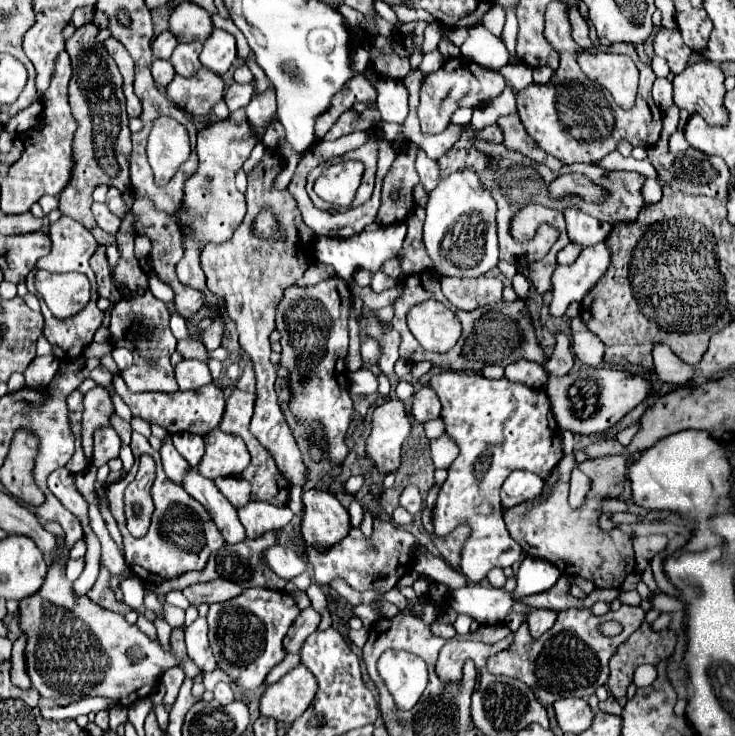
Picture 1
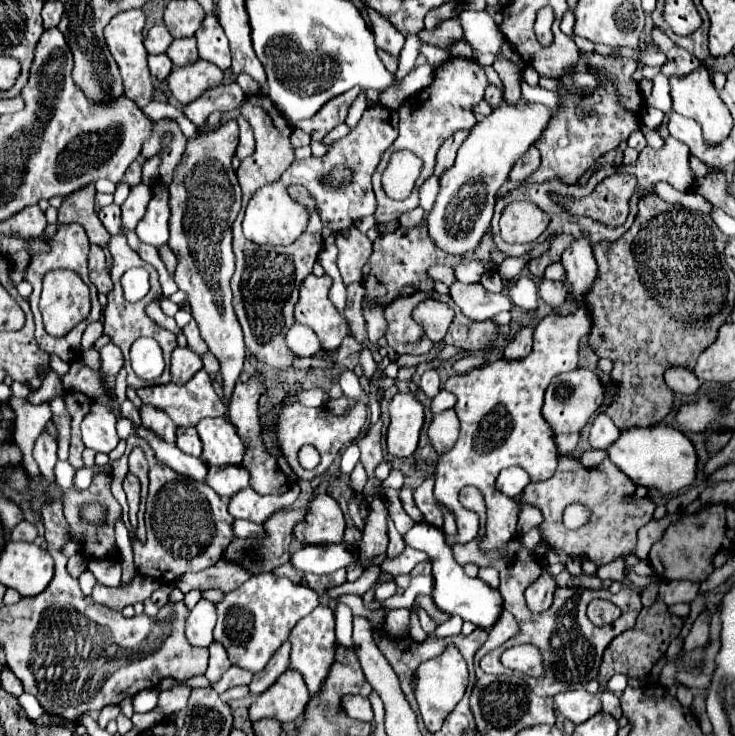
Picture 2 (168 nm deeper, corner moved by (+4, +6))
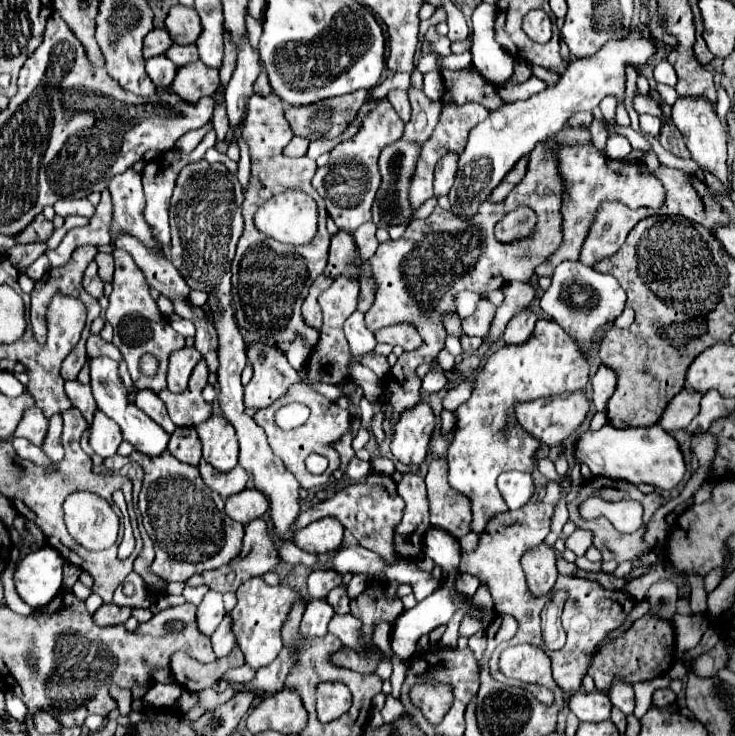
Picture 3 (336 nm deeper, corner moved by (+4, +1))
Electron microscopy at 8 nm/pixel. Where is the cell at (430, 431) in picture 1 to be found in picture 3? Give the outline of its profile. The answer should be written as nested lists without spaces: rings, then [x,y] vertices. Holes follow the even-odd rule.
[[[468,379],[468,381],[462,381],[460,385],[452,387],[446,397],[444,397],[444,409],[448,411],[456,411],[462,403],[466,403],[472,395],[472,389],[474,389],[474,381]]]

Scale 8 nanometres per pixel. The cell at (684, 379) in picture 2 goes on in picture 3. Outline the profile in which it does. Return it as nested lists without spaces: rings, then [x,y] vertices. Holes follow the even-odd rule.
[[[684,389],[678,397],[674,397],[668,407],[666,407],[666,413],[660,417],[658,425],[664,429],[664,431],[676,431],[676,429],[684,429],[690,425],[690,421],[698,415],[700,411],[700,399],[702,395],[698,391],[690,391],[690,389]]]

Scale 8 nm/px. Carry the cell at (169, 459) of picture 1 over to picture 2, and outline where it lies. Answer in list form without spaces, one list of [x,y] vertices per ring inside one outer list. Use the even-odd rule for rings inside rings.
[[[142,406],[140,408],[140,416],[142,416],[142,426],[150,432],[154,432],[160,440],[174,444],[176,438],[176,426],[174,422],[170,422],[170,418],[166,414],[162,414],[162,410],[154,410],[152,406]]]

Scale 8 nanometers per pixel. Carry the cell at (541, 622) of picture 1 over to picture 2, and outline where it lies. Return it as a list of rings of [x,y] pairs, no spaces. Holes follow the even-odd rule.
[[[546,568],[542,572],[542,576],[530,584],[530,588],[526,588],[526,604],[532,612],[546,612],[552,606],[554,600],[554,592],[556,592],[556,582],[552,576],[546,574]]]

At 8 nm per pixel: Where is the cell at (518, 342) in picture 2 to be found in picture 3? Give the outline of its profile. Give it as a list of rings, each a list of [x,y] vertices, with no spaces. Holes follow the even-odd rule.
[[[524,307],[520,313],[516,313],[508,321],[506,331],[502,335],[506,345],[520,345],[520,343],[524,343],[532,335],[536,321],[538,321],[538,315],[534,311],[530,311],[528,307]]]

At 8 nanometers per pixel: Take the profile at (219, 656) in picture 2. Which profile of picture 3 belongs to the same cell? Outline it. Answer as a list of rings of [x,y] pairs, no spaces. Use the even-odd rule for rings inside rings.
[[[226,613],[222,623],[212,633],[212,647],[214,647],[214,653],[218,657],[224,657],[224,655],[228,655],[232,651],[234,645],[236,645],[236,639],[234,639],[234,633],[232,633],[232,619]]]

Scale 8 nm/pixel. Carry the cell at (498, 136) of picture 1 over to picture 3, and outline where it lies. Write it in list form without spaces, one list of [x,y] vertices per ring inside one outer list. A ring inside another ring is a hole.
[[[446,155],[438,161],[436,179],[434,179],[434,197],[448,195],[448,191],[454,183],[456,171],[458,171],[458,157],[456,155]]]

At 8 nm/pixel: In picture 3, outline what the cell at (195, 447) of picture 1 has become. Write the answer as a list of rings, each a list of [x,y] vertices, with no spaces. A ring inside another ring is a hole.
[[[176,427],[176,431],[170,437],[168,451],[178,457],[182,463],[198,465],[202,457],[202,443],[198,439],[198,433],[194,427]]]

